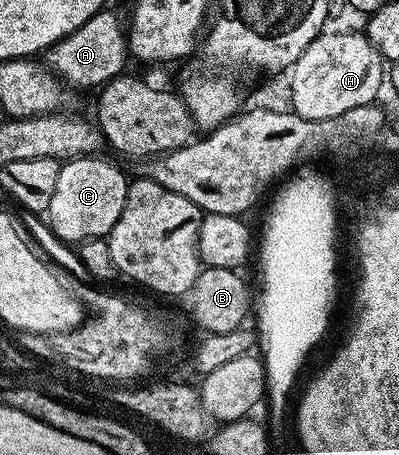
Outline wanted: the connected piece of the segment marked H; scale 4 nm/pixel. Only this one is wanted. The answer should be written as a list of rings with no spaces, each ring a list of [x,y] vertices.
[[[322,31],[311,42],[288,74],[291,109],[303,119],[331,119],[335,115],[343,115],[343,111],[351,111],[351,107],[374,104],[383,82],[383,58],[364,32],[329,32]]]

